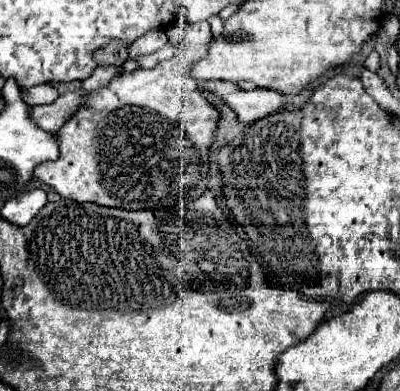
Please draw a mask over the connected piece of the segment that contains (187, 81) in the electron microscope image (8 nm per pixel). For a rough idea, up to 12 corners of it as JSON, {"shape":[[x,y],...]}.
{"shape":[[210,23],[92,91],[36,179],[132,211],[208,189]]}

